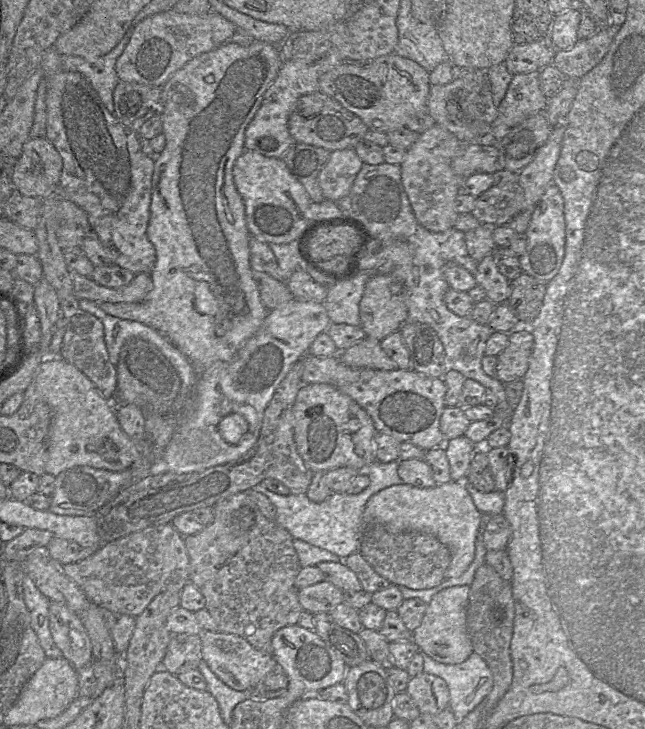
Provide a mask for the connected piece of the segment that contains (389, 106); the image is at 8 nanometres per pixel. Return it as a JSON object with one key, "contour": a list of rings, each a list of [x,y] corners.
{"contour":[[[394,52],[366,61],[344,61],[319,79],[319,91],[359,117],[368,129],[382,133],[406,127],[411,117],[426,111],[430,87],[428,71]]]}

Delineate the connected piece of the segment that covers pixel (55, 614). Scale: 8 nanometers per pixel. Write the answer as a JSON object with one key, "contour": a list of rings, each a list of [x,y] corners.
{"contour":[[[57,601],[49,604],[49,628],[62,656],[77,670],[92,660],[92,645],[80,616]]]}

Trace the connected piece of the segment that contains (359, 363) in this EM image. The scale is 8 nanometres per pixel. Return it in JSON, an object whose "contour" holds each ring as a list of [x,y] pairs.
{"contour":[[[365,337],[350,348],[338,353],[340,360],[352,368],[396,370],[397,364],[384,352],[380,340]]]}

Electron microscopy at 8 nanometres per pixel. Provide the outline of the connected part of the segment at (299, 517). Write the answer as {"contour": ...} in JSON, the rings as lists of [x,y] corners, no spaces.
{"contour":[[[377,460],[358,471],[370,478],[369,486],[358,494],[332,493],[320,503],[311,501],[306,493],[280,495],[270,491],[263,483],[257,484],[254,489],[265,494],[275,505],[276,524],[284,527],[294,539],[301,539],[311,545],[328,550],[342,559],[358,552],[364,532],[362,514],[369,498],[377,492],[391,486],[404,483],[398,475],[400,460],[390,463],[381,463]]]}

